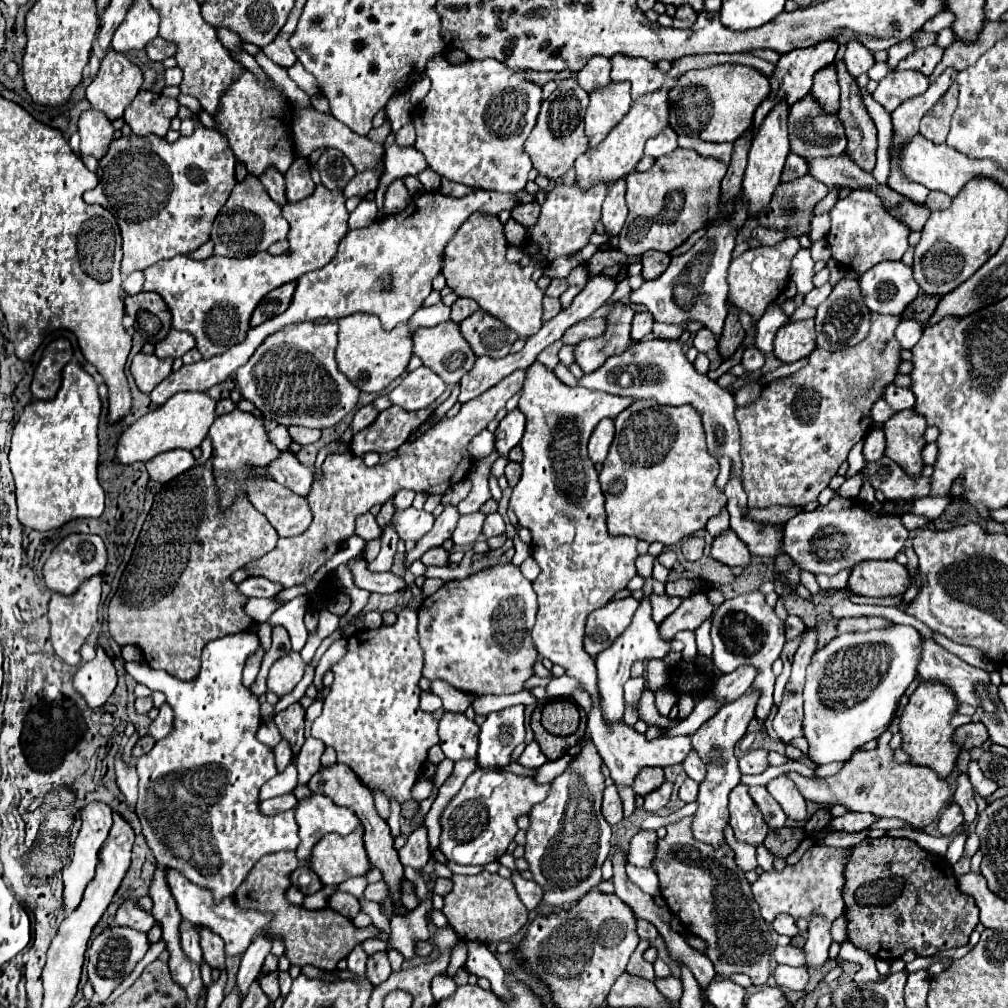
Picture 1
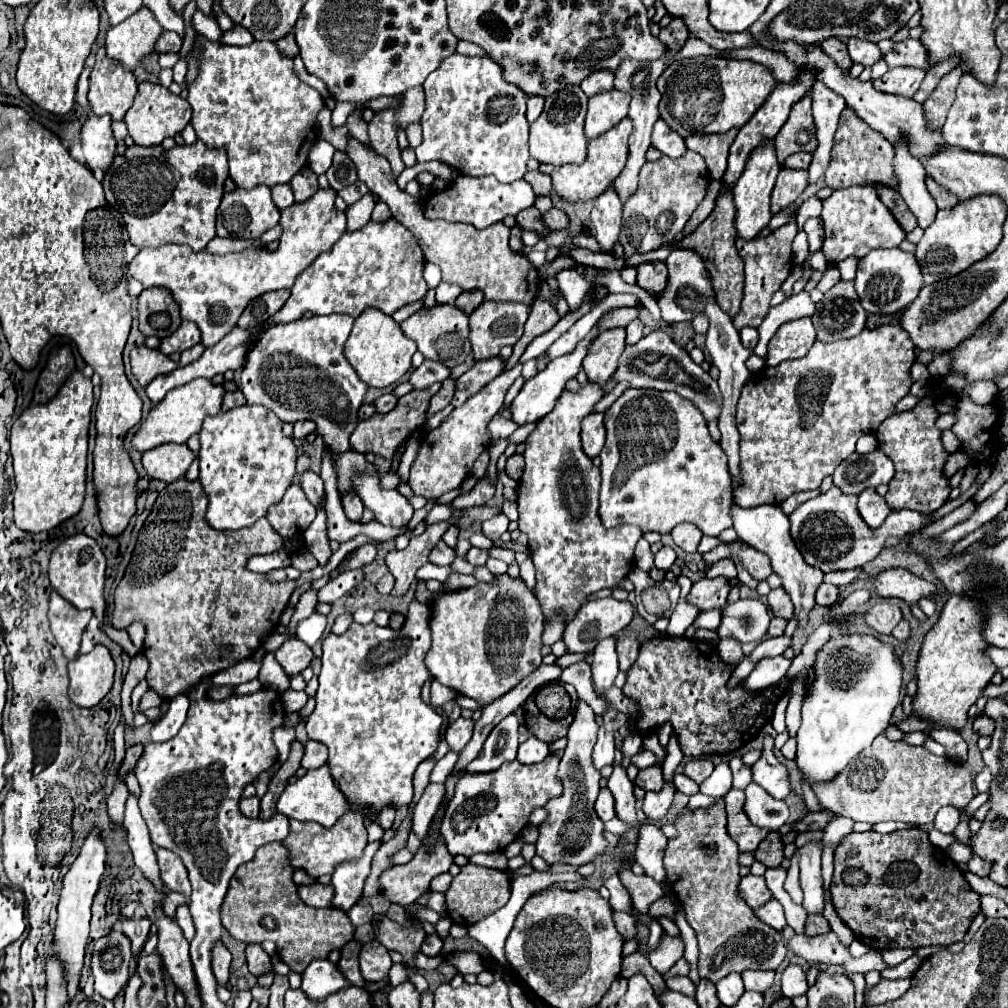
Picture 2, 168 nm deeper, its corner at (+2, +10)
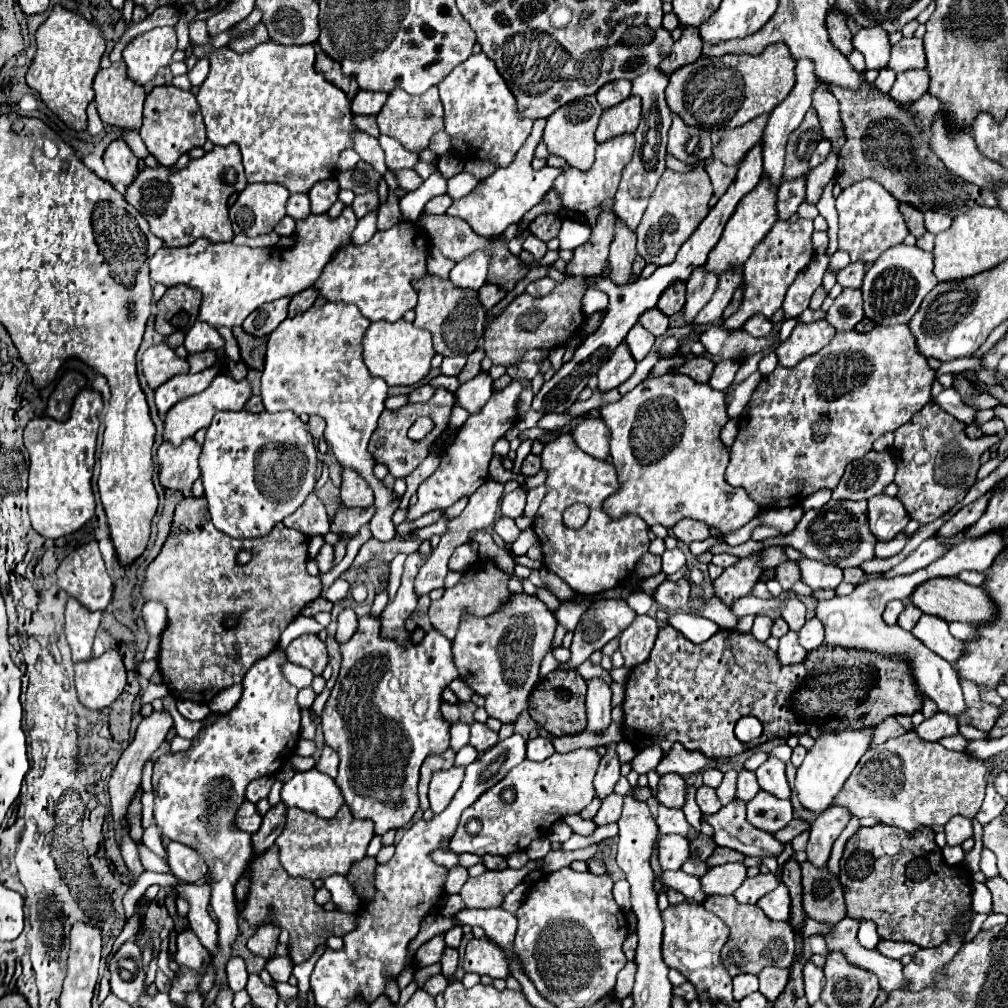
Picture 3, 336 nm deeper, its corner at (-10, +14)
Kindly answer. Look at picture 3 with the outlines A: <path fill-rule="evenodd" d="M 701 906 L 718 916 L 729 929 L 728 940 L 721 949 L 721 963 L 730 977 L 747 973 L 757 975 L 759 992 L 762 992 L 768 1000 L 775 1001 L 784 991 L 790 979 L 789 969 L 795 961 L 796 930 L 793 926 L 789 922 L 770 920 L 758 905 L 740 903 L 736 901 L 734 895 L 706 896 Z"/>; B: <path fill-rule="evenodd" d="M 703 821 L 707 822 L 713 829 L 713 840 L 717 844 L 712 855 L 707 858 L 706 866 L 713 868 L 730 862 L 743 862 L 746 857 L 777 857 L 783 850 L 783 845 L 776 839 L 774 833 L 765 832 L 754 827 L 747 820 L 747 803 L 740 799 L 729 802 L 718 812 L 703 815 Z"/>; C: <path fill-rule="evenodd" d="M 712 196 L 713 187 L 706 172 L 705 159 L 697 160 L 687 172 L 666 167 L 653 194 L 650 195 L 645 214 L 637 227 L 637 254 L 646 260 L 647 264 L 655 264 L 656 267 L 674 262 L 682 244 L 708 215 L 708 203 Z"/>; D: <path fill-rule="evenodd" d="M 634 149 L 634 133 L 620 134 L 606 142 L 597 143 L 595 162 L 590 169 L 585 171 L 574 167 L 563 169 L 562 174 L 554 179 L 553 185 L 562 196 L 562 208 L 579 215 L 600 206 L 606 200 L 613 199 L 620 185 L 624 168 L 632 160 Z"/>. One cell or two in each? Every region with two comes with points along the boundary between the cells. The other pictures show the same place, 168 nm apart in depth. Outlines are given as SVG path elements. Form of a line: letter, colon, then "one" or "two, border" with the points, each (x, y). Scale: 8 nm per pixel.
A: two, border (788, 969), (770, 965), (764, 967), (757, 975)
B: two, border (717, 845), (730, 847), (747, 856)
C: one
D: one

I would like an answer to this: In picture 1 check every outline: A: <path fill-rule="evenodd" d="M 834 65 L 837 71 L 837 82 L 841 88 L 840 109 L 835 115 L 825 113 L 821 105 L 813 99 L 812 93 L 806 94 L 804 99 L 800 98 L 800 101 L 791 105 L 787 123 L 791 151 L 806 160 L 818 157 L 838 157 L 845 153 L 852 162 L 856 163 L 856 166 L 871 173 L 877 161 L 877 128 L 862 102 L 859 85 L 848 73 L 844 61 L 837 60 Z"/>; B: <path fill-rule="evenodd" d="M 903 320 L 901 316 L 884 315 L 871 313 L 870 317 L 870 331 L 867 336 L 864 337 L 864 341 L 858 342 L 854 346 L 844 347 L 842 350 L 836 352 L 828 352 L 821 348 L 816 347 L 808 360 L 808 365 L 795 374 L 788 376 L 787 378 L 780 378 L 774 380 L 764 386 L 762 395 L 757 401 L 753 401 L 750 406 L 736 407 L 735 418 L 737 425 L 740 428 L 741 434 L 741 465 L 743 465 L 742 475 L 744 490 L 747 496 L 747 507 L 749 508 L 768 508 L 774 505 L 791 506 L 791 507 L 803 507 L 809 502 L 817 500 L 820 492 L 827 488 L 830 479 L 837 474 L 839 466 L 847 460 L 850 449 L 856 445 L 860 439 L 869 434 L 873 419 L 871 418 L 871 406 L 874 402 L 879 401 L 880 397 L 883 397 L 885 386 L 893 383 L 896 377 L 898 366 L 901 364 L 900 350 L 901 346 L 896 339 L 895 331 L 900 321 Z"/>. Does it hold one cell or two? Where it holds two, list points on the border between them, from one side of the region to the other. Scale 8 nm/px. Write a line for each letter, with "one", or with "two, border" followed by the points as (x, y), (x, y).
A: two, border (837, 114), (843, 125), (847, 140), (845, 152)
B: one

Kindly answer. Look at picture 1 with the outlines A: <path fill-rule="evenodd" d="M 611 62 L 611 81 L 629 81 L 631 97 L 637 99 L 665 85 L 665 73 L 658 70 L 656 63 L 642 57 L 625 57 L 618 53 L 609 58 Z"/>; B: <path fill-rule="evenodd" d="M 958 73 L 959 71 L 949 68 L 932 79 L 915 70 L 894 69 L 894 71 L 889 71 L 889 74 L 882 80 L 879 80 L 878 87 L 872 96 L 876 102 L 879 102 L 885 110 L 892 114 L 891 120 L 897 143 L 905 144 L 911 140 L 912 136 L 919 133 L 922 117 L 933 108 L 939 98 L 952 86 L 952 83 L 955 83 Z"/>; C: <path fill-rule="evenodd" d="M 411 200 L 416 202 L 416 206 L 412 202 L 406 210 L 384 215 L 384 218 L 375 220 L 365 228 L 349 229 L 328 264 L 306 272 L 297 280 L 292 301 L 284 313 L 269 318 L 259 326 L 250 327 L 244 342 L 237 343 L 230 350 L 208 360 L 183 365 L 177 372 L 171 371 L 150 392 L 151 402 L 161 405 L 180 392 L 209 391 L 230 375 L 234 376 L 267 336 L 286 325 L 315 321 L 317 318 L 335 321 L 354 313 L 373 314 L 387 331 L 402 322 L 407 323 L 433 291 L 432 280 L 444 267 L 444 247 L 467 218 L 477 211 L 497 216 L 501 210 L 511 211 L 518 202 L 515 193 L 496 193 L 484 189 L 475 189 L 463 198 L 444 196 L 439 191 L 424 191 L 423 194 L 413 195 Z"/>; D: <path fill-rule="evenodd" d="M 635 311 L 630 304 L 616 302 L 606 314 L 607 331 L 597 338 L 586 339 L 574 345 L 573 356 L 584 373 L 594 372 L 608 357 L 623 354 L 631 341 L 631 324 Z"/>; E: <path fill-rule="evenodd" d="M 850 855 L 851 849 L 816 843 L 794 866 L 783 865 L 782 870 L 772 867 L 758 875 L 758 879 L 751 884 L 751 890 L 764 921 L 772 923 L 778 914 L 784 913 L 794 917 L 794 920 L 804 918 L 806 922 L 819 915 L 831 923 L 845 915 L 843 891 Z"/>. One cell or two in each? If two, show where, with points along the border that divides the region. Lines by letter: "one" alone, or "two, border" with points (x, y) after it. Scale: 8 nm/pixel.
A: one
B: two, border (932, 79), (925, 90), (902, 101), (890, 112)
C: one
D: one
E: one

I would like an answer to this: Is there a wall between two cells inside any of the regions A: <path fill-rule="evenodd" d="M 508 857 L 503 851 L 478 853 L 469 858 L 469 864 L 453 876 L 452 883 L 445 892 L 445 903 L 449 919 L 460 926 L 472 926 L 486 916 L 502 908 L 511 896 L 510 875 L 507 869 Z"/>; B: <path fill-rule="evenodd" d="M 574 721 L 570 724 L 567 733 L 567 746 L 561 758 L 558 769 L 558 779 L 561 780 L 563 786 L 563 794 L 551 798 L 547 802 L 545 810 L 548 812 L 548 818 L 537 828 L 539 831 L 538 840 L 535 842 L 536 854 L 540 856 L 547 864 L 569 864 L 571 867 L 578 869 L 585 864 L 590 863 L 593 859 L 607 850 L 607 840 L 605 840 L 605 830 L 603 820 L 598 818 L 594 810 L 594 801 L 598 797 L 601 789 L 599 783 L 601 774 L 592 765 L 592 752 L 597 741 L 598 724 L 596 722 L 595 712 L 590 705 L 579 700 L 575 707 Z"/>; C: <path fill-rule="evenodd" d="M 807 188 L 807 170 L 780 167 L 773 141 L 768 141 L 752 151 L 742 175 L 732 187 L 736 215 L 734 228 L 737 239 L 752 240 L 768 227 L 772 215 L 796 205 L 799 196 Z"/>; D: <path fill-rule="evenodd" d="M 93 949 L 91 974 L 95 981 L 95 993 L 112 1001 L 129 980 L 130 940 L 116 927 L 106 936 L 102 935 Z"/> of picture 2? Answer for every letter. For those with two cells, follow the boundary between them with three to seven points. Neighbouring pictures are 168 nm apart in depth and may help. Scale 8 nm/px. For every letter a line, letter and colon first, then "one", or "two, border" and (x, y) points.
A: two, border (470, 863), (489, 867), (507, 871)
B: one
C: two, border (781, 167), (770, 192), (770, 210), (773, 214)
D: one

